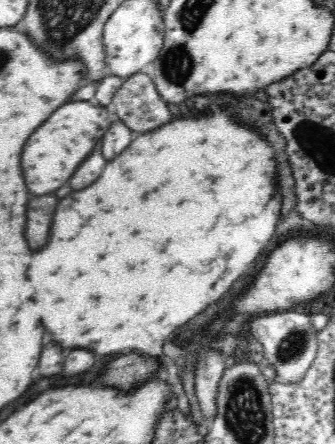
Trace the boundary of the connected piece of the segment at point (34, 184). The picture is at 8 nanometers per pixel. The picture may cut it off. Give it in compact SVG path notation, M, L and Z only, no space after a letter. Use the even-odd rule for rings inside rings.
M83 100L66 103L64 107L54 111L54 115L50 115L50 119L42 127L38 127L34 135L30 135L30 141L22 151L22 171L24 171L28 189L36 195L46 195L66 185L66 181L74 175L80 163L94 151L104 131L108 131L108 127L116 120L118 118L111 107L94 105ZM82 115L92 115L92 117L82 121ZM94 119L98 121L96 125L94 125ZM86 131L90 131L90 135L86 135Z

